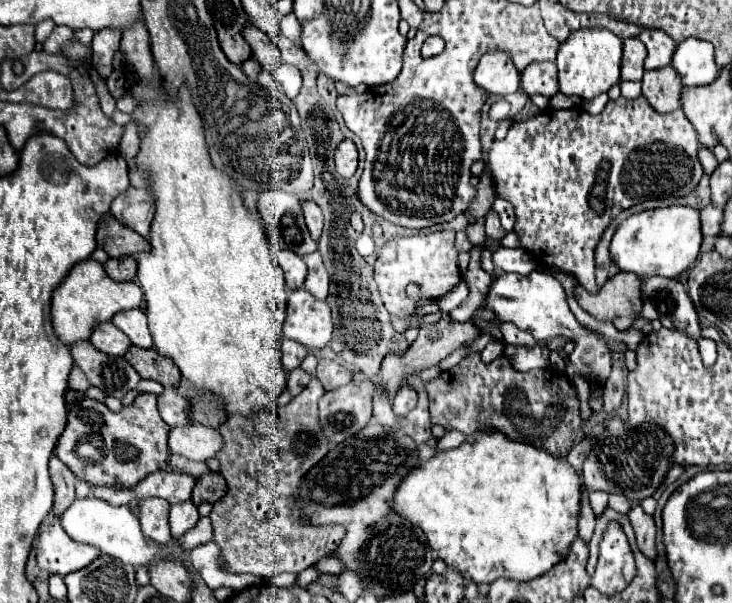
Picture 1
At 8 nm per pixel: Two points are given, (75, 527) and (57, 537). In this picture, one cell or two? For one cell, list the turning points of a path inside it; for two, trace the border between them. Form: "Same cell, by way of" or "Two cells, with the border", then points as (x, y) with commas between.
Two cells, with the border (55, 521), (59, 522), (62, 529), (70, 537), (73, 537), (74, 541), (97, 547), (101, 553)

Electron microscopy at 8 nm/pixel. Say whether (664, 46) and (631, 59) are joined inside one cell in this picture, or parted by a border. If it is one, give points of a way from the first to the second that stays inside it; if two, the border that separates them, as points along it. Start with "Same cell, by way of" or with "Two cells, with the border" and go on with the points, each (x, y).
Two cells, with the border (637, 37), (643, 43), (643, 46), (646, 46), (647, 49), (646, 62), (644, 63), (645, 70)

